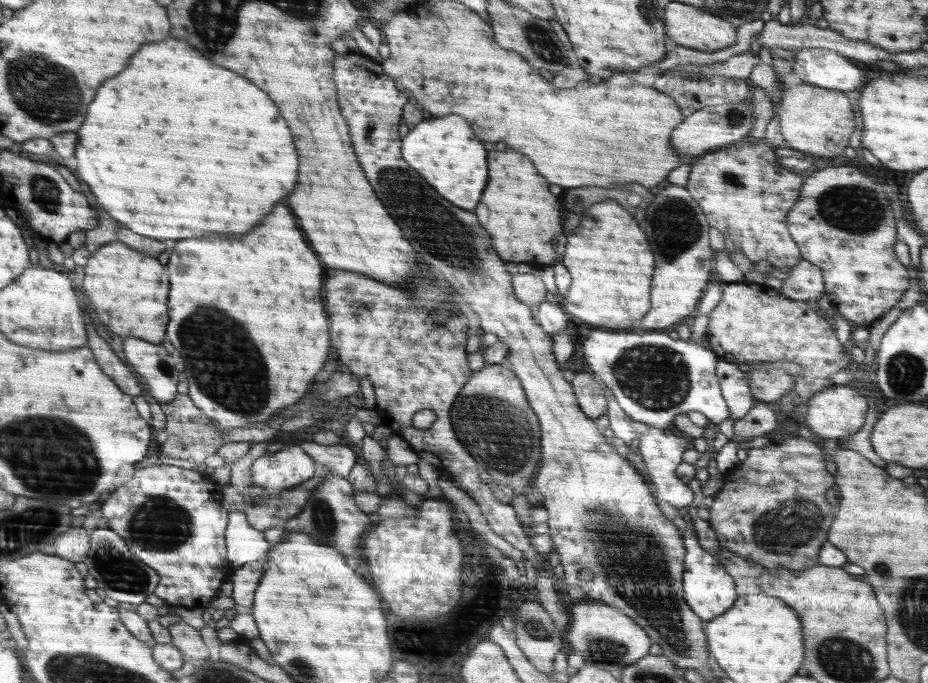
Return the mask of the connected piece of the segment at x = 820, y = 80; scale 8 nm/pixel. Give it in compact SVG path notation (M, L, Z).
M804 49L795 55L792 72L804 83L828 90L856 92L866 82L866 70L834 50Z

